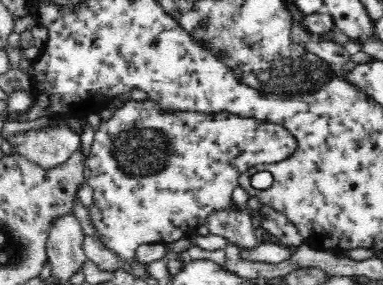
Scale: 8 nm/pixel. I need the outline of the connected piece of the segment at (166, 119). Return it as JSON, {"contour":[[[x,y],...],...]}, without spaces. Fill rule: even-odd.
{"contour":[[[131,99],[124,103],[122,107],[113,110],[114,113],[108,121],[102,121],[100,128],[94,134],[94,143],[90,150],[88,159],[85,160],[84,175],[87,179],[87,185],[93,189],[94,193],[94,206],[89,209],[92,222],[99,231],[99,238],[109,248],[112,248],[115,252],[118,252],[123,258],[129,258],[131,261],[136,254],[136,248],[139,244],[160,243],[167,244],[181,240],[181,238],[193,238],[197,236],[197,228],[202,224],[207,224],[210,220],[210,216],[221,211],[231,211],[231,213],[245,213],[251,218],[257,217],[259,219],[259,226],[265,228],[272,235],[276,236],[283,245],[294,245],[299,247],[301,245],[301,233],[299,229],[288,219],[288,216],[273,207],[267,205],[255,206],[251,208],[248,203],[243,206],[238,206],[233,201],[233,190],[240,186],[240,176],[251,170],[257,165],[269,165],[283,158],[290,156],[291,152],[297,148],[297,141],[295,137],[283,126],[275,123],[266,123],[258,121],[253,118],[241,118],[236,114],[229,112],[216,112],[205,113],[197,111],[169,111],[163,112],[159,109],[159,105],[156,105],[153,101],[147,100],[145,102],[137,102]]]}

